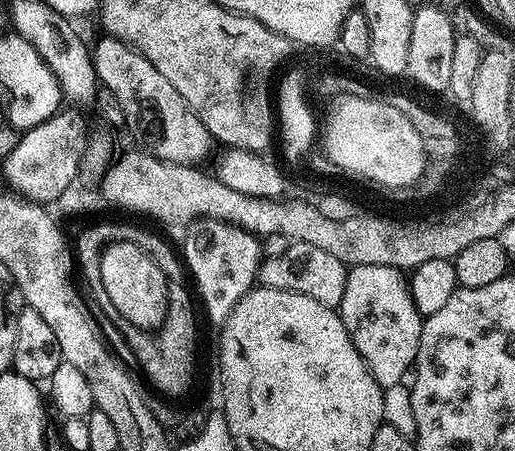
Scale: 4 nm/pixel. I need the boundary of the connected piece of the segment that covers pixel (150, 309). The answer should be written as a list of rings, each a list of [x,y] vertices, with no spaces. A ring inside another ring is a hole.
[[[125,240],[107,245],[100,254],[100,273],[106,295],[114,306],[118,306],[118,314],[122,314],[122,318],[134,326],[149,330],[155,330],[164,323],[168,309],[168,279],[145,248]]]

